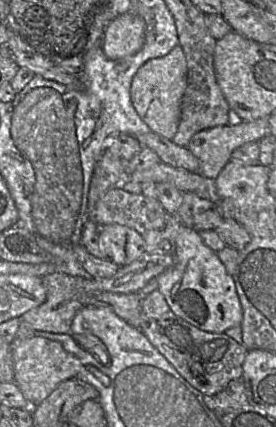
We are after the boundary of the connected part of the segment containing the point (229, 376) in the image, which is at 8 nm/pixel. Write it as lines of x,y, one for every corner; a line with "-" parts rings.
155,290
142,300
140,330
178,373
204,395
215,396
234,379
242,379
248,349
225,333
203,331
178,317
165,297

